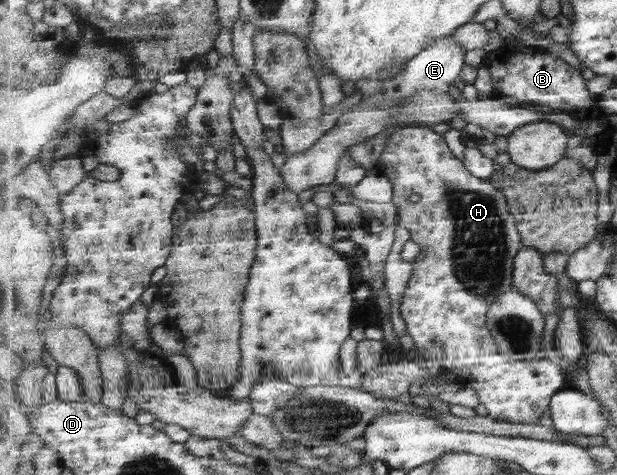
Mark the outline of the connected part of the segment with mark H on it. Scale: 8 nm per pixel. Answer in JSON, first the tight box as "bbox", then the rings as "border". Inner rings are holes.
{"bbox":[375,128,567,424],"border":[[[402,128],[398,132],[389,135],[387,139],[387,146],[383,156],[380,160],[380,164],[377,164],[375,173],[386,176],[391,180],[394,185],[394,200],[397,205],[397,224],[405,227],[410,232],[410,238],[419,246],[419,252],[414,258],[415,272],[409,280],[409,286],[405,290],[405,296],[401,300],[401,313],[408,328],[408,333],[411,336],[414,344],[417,346],[418,353],[421,353],[427,361],[433,360],[433,362],[441,365],[444,370],[457,369],[459,378],[457,382],[461,382],[463,385],[472,386],[478,394],[481,396],[481,402],[485,406],[488,415],[501,421],[509,421],[512,423],[523,424],[539,424],[539,419],[545,414],[545,411],[549,409],[553,396],[556,396],[557,392],[561,391],[567,386],[567,376],[564,373],[563,367],[559,366],[559,363],[549,359],[549,356],[544,359],[529,361],[514,361],[509,355],[502,354],[500,352],[500,346],[493,339],[490,331],[487,328],[487,313],[489,313],[489,307],[491,303],[495,302],[501,295],[507,293],[507,291],[514,288],[514,270],[515,261],[520,250],[523,248],[522,234],[517,228],[516,218],[513,216],[510,207],[508,206],[507,198],[505,194],[502,194],[501,189],[497,184],[489,182],[489,180],[481,179],[472,172],[467,170],[464,160],[458,160],[455,158],[455,154],[451,152],[451,148],[447,146],[445,138],[441,134],[437,134],[435,130],[429,130],[429,128]],[[411,194],[417,194],[421,199],[416,203],[410,203],[407,201]]]}

